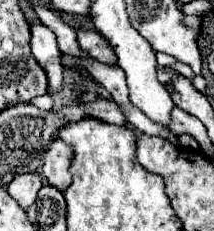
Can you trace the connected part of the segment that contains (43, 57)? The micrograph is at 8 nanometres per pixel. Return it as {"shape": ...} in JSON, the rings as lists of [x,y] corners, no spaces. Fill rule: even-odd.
{"shape":[[[31,23],[31,53],[37,63],[43,67],[49,79],[49,93],[57,93],[63,87],[61,75],[61,51],[57,47],[55,33],[43,23]]]}

